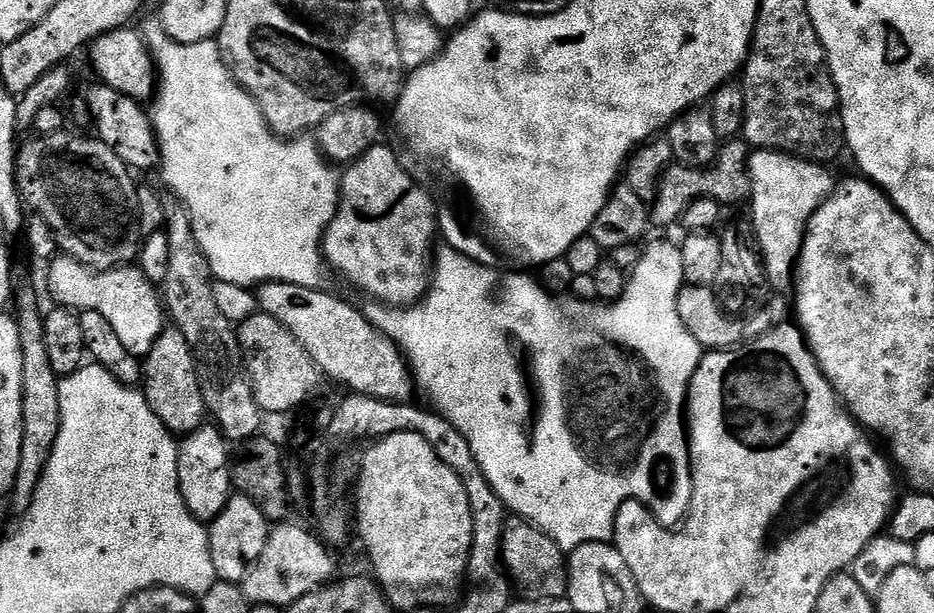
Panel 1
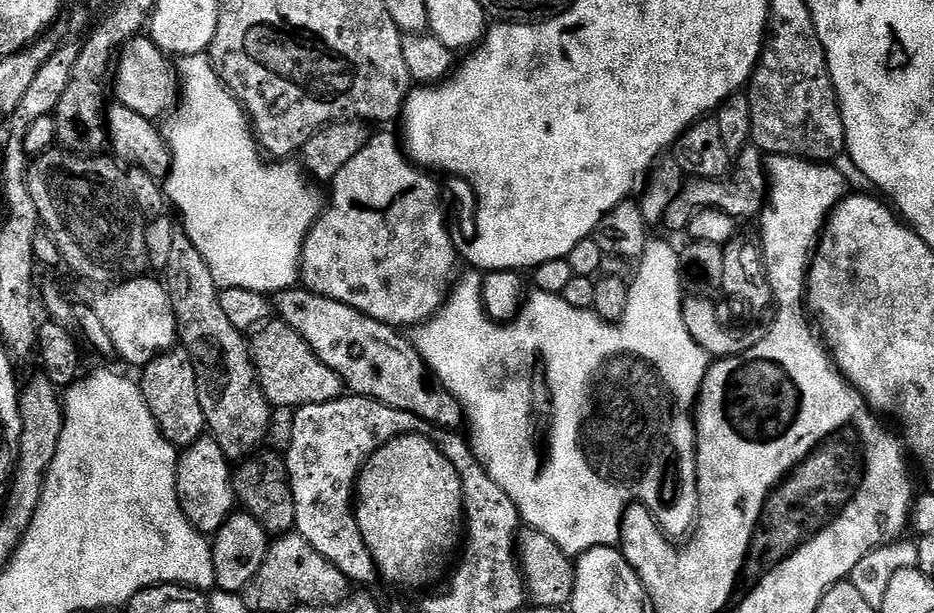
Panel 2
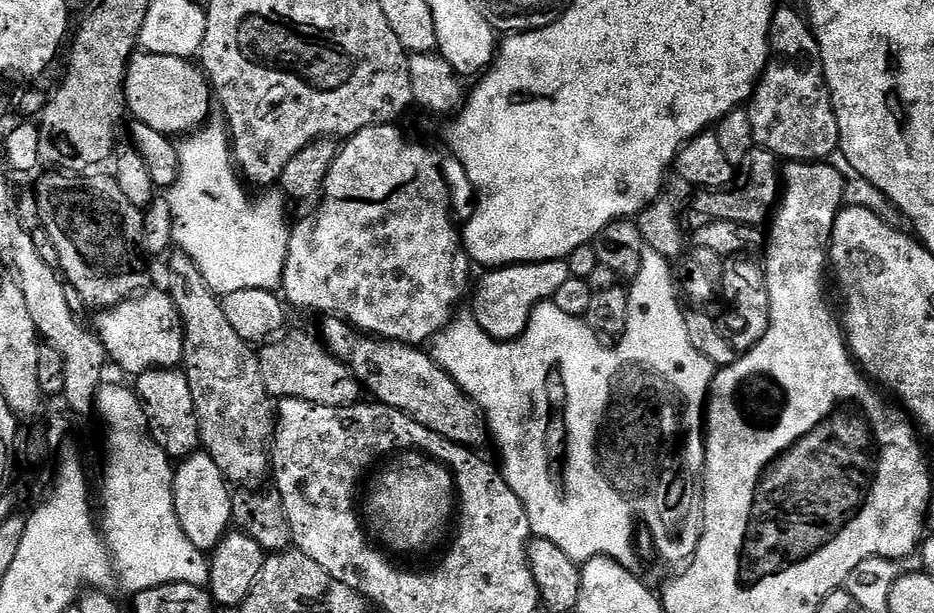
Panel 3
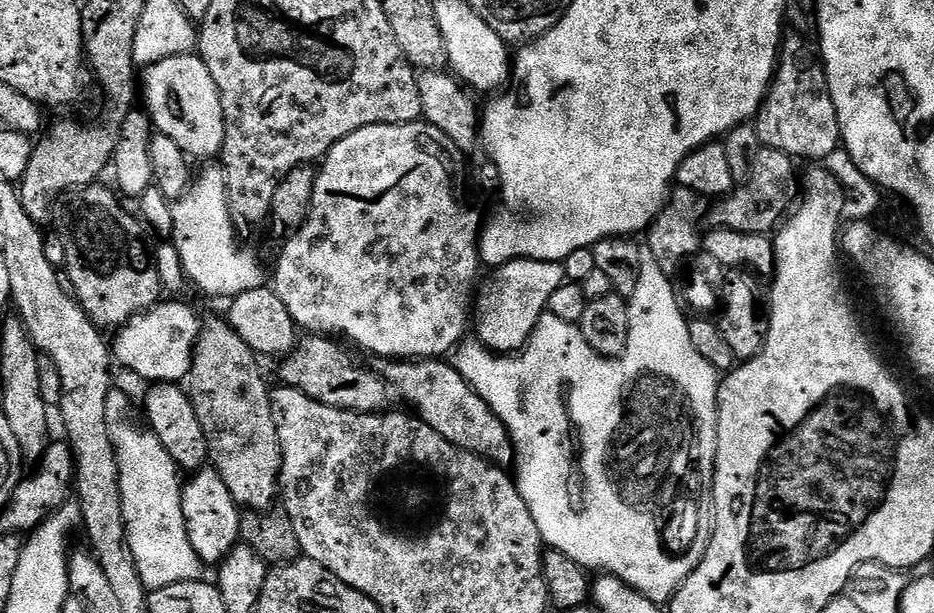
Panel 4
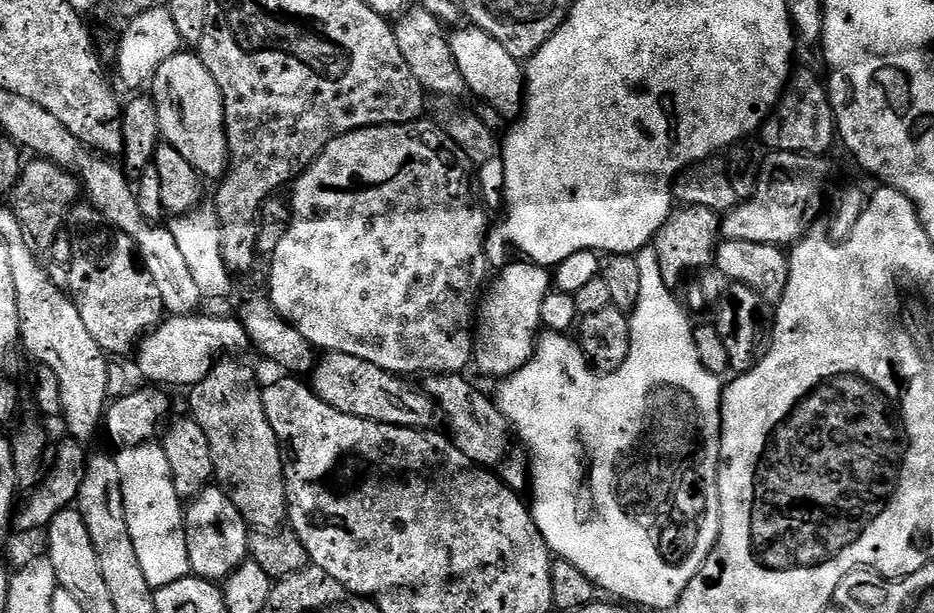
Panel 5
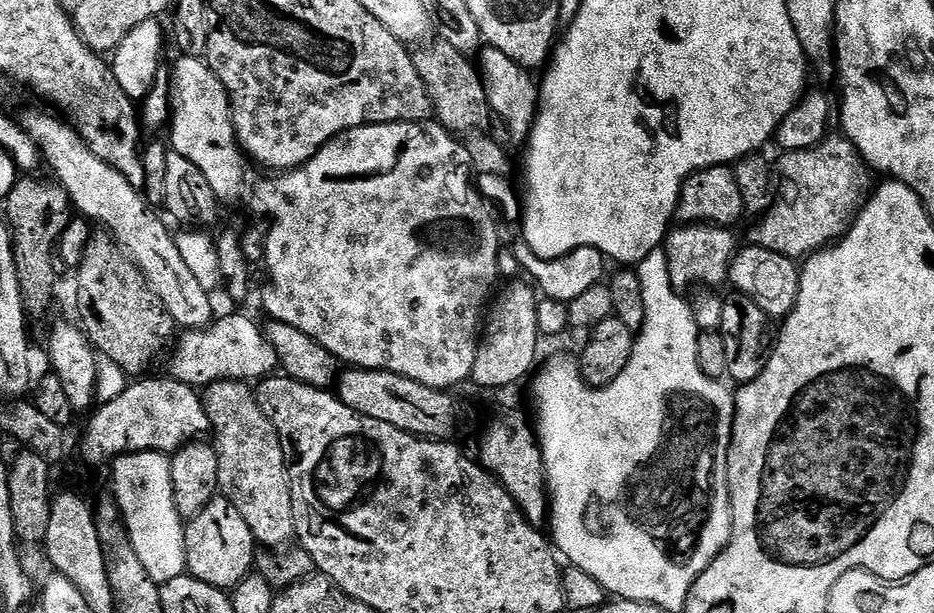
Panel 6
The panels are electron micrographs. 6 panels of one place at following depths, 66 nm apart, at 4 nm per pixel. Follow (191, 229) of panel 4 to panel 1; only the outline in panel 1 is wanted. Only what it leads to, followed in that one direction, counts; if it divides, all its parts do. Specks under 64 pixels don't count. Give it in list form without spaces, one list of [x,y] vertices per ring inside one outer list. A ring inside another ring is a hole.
[[[152,22],[148,32],[146,43],[152,53],[152,59],[156,61],[158,73],[158,91],[155,93],[150,115],[152,126],[156,129],[156,141],[160,147],[159,167],[164,168],[164,180],[168,183],[169,190],[172,191],[169,193],[174,194],[175,199],[179,200],[188,212],[194,230],[194,238],[198,242],[202,254],[206,254],[213,277],[222,282],[245,286],[259,286],[268,283],[270,280],[281,280],[307,288],[321,287],[325,283],[323,280],[324,272],[326,273],[326,261],[322,251],[324,230],[334,218],[336,207],[340,205],[341,173],[339,171],[336,173],[335,170],[337,169],[321,155],[315,139],[304,134],[295,138],[277,136],[268,127],[264,115],[260,113],[260,107],[253,102],[248,91],[240,87],[228,75],[228,67],[220,57],[220,45],[215,39],[194,42],[193,44],[179,44],[164,33],[164,28],[158,22]]]

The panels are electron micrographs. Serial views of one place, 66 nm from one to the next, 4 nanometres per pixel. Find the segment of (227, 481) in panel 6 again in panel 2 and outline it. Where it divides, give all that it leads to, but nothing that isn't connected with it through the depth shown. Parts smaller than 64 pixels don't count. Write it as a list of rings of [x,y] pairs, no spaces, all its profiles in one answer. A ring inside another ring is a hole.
[[[183,230],[174,234],[166,275],[170,306],[176,315],[178,340],[194,362],[198,402],[202,406],[207,431],[216,439],[218,446],[222,446],[229,461],[243,461],[263,445],[260,443],[274,415],[264,391],[260,389],[249,341],[245,333],[238,331],[234,322],[226,318],[220,301],[221,289],[214,274],[210,274],[206,258],[198,254],[198,246],[190,242]]]

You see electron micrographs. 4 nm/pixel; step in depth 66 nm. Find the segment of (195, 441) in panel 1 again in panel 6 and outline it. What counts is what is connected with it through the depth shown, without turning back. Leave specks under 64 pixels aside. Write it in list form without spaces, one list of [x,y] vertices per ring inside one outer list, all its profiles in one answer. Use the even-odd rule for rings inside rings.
[[[217,498],[210,501],[194,519],[187,521],[184,549],[187,571],[191,576],[215,588],[231,590],[253,571],[258,545],[250,526],[246,526],[246,518],[234,510],[230,501]]]

